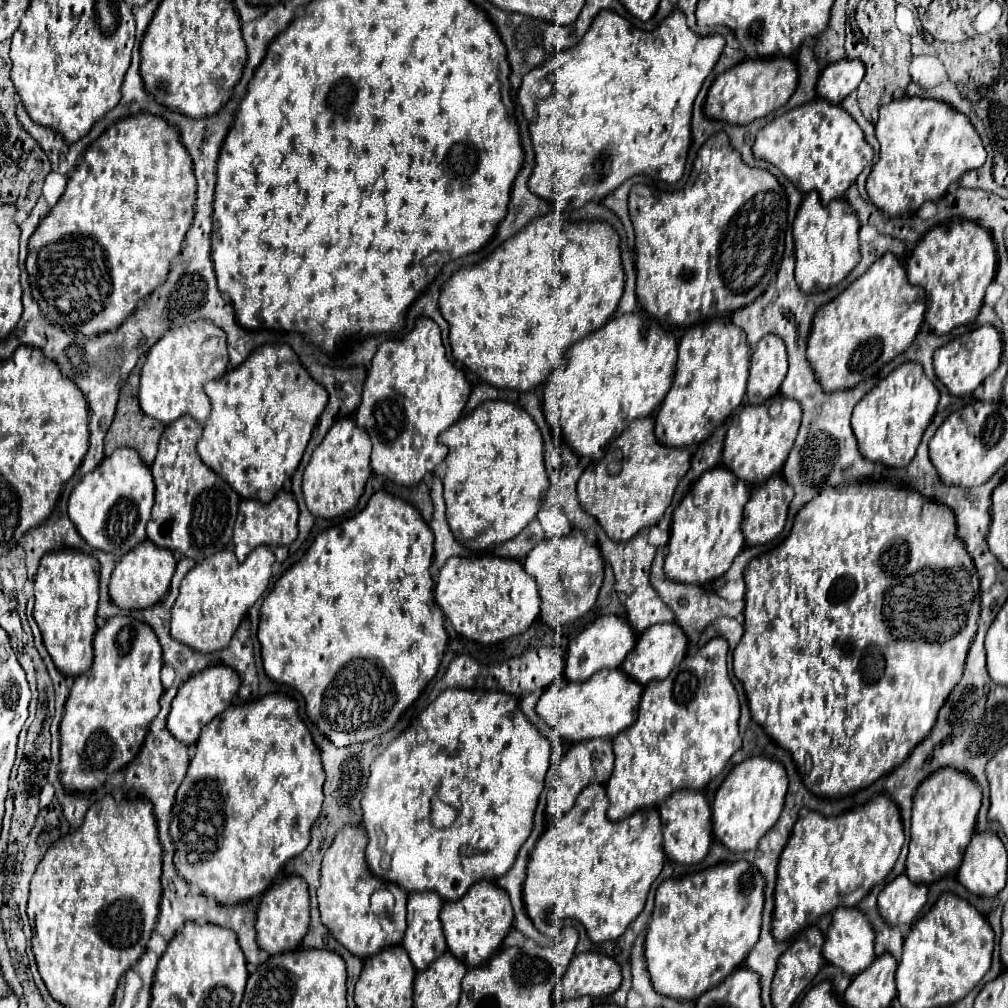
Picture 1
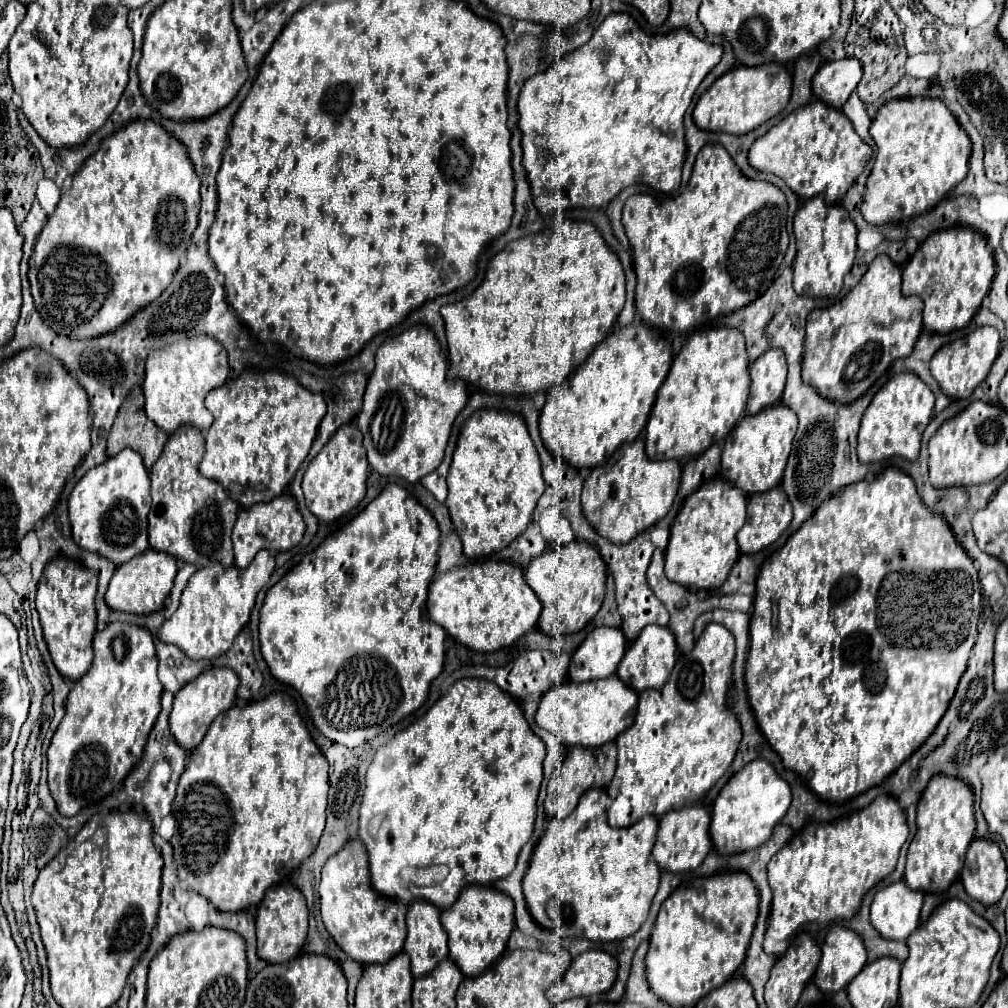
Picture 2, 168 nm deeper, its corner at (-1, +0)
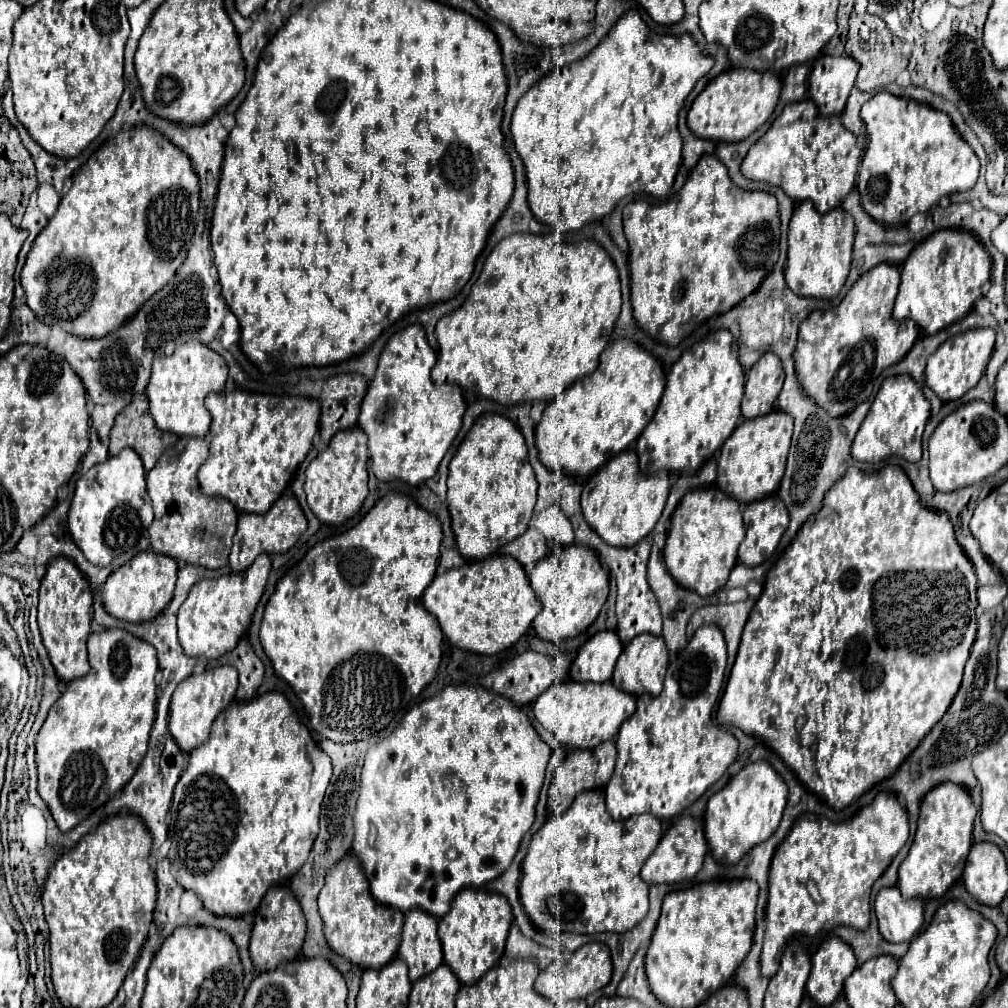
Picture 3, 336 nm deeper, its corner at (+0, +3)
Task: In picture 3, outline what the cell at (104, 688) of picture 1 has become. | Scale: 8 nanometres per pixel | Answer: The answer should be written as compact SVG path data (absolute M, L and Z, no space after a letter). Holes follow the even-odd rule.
M106 629L88 637L90 673L68 683L66 693L52 705L36 737L36 763L38 763L38 793L48 805L60 831L70 831L76 823L86 819L92 811L102 807L114 797L140 767L148 751L150 729L156 713L156 649L130 635L124 629Z

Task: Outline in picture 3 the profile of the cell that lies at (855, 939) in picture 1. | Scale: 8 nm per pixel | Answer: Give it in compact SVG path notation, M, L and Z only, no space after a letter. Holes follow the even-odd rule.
M830 937L812 957L812 971L806 991L820 1005L830 1005L842 991L844 979L856 969L856 955L848 943Z

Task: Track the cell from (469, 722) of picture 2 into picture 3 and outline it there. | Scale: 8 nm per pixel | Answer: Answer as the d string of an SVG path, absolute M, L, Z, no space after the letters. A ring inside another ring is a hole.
M448 685L448 687L442 689L438 695L434 695L434 697L430 697L430 699L426 699L426 701L414 705L414 707L404 715L404 719L400 721L400 725L396 727L396 731L394 731L392 735L388 735L386 739L378 741L376 745L372 745L372 747L368 749L368 753L366 753L366 761L364 761L364 767L362 767L360 795L358 795L358 801L356 801L356 813L354 813L354 829L356 829L356 833L354 833L352 851L358 855L358 859L360 859L362 867L364 867L364 871L366 871L366 877L370 879L370 891L372 891L374 899L378 899L378 901L386 901L386 903L390 903L392 907L398 907L400 911L408 911L410 907L424 907L424 903L422 903L420 899L428 895L426 911L428 911L428 907L432 907L430 913L442 917L442 915L446 915L446 911L450 911L450 899L454 899L454 895L456 895L462 887L482 887L484 883L488 883L490 879L494 879L494 877L498 877L502 871L506 871L506 867L510 867L510 863L512 863L512 859L514 859L514 855L516 855L516 851L518 851L518 845L520 845L524 833L526 833L526 831L532 827L532 823L534 823L534 807L536 807L536 803L538 803L538 793L540 793L540 787L542 787L542 781L544 781L544 767L546 767L546 763L548 763L548 757L550 757L550 747L548 747L548 745L540 739L540 735L534 731L534 727L532 727L528 715L526 715L522 709L518 709L514 703L510 703L510 699L506 699L506 697L502 697L502 695L496 695L496 693L492 693L492 691L484 689L484 687ZM450 849L456 849L456 851L458 851L458 857L452 859L452 861L446 859L446 853L448 853Z

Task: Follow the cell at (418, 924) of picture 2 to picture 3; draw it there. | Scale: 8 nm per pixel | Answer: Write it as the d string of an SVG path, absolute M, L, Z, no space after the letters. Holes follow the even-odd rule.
M424 909L406 913L398 957L408 963L410 981L422 979L442 963L442 943L438 939L438 919Z

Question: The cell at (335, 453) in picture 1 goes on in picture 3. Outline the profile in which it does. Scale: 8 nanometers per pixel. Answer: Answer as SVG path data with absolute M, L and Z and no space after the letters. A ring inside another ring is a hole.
M360 427L338 431L328 447L318 453L318 457L306 469L304 491L308 497L308 507L312 513L328 525L340 525L352 515L356 515L368 495L368 451L366 435Z

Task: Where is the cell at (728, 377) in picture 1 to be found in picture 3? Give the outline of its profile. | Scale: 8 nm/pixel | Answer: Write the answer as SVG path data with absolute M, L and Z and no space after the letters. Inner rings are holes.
M728 329L714 331L696 345L692 345L688 351L684 351L682 357L672 365L666 377L666 389L660 399L660 405L636 443L636 453L642 471L646 471L646 475L652 475L660 469L686 473L696 471L706 459L710 459L722 447L722 443L734 431L740 419L742 397L744 397L744 369L738 361L738 343L734 341Z

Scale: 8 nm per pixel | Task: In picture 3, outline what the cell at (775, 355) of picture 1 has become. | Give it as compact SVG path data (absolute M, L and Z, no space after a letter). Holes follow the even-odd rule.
M764 353L756 365L746 373L746 393L742 401L742 415L754 419L774 409L776 397L784 383L784 367L778 355Z

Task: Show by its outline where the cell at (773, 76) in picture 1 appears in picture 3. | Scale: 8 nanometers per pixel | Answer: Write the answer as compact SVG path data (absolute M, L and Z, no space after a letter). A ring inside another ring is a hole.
M732 67L726 73L714 77L704 87L704 91L694 99L688 111L688 127L694 135L702 139L718 139L718 141L746 139L774 113L780 89L782 89L780 75L772 71L760 73Z

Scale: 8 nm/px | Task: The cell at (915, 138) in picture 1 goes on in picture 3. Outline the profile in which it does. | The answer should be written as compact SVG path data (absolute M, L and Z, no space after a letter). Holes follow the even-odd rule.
M880 91L862 105L862 121L866 125L868 149L858 173L858 193L864 211L878 223L910 221L910 217L914 217L916 213L930 211L944 195L968 191L970 187L974 187L980 169L978 157L974 155L972 147L958 135L952 119L946 113L926 103Z

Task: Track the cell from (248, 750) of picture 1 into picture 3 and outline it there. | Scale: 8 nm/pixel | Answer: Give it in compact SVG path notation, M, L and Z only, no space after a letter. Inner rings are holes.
M270 691L270 693L264 693L264 695L256 697L256 699L252 699L252 701L240 701L240 703L232 703L230 707L226 707L214 719L208 741L202 743L200 747L196 747L190 753L188 767L184 769L184 773L182 773L182 777L176 783L176 789L174 789L174 799L172 799L172 805L170 805L170 823L168 823L168 837L172 841L168 859L170 859L170 863L174 865L174 869L178 873L178 883L184 889L194 891L202 899L204 909L212 911L214 915L240 917L240 915L246 915L246 913L254 913L258 909L258 903L262 901L264 893L268 891L268 887L278 885L284 879L292 877L302 867L302 863L306 861L306 857L310 853L310 847L312 847L312 843L314 843L314 839L318 835L320 807L322 807L326 787L330 783L330 775L332 775L332 765L330 765L328 755L312 741L308 729L300 723L298 715L294 713L288 699L282 693Z

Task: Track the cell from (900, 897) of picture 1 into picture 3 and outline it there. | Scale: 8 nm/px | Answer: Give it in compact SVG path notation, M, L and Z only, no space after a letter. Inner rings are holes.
M884 887L874 901L880 933L890 943L910 941L924 923L924 901L920 897L904 899L898 887Z

